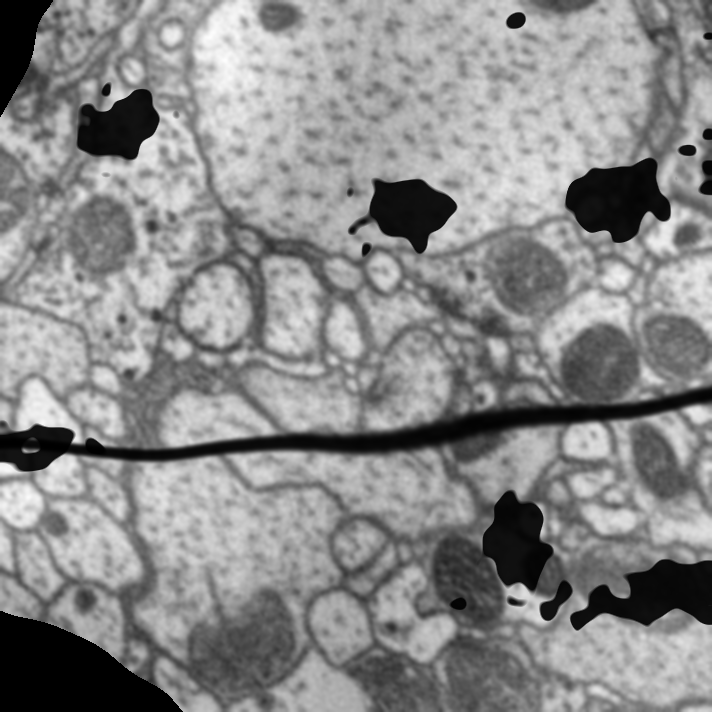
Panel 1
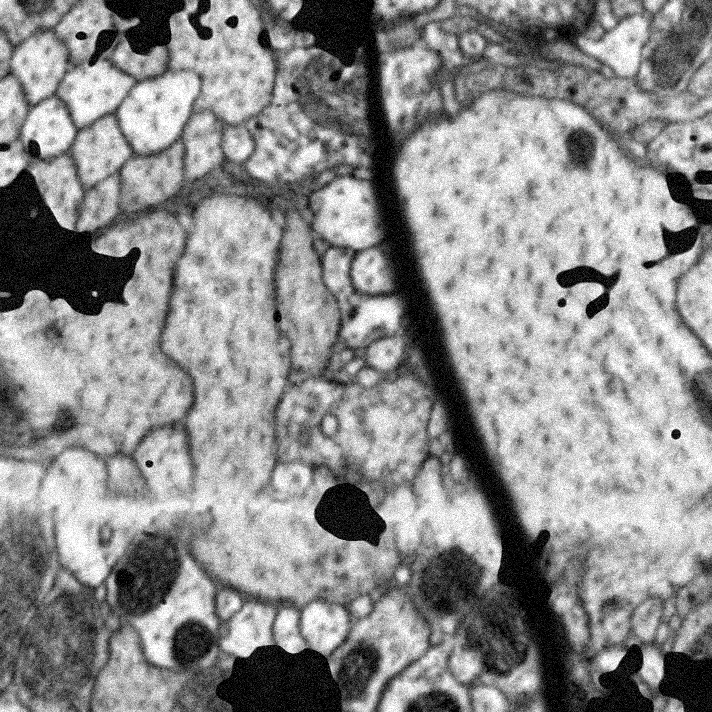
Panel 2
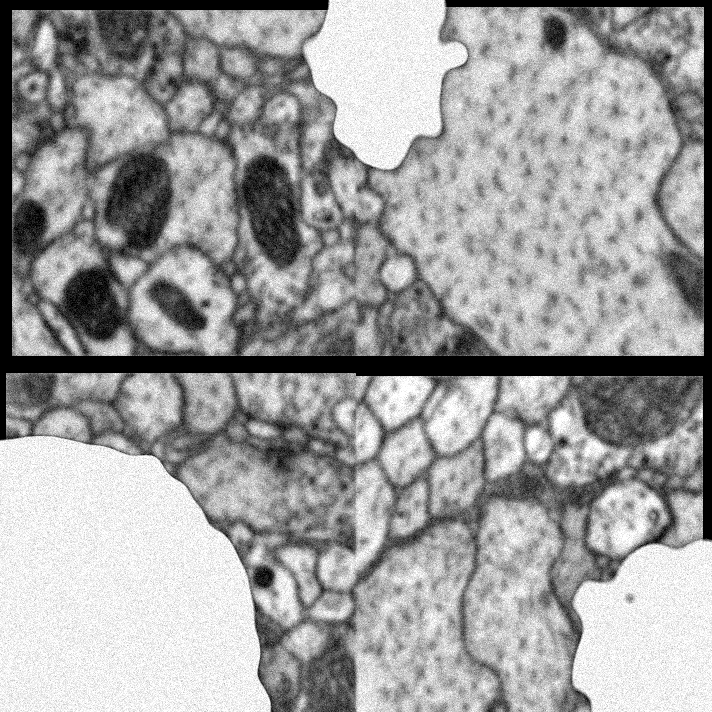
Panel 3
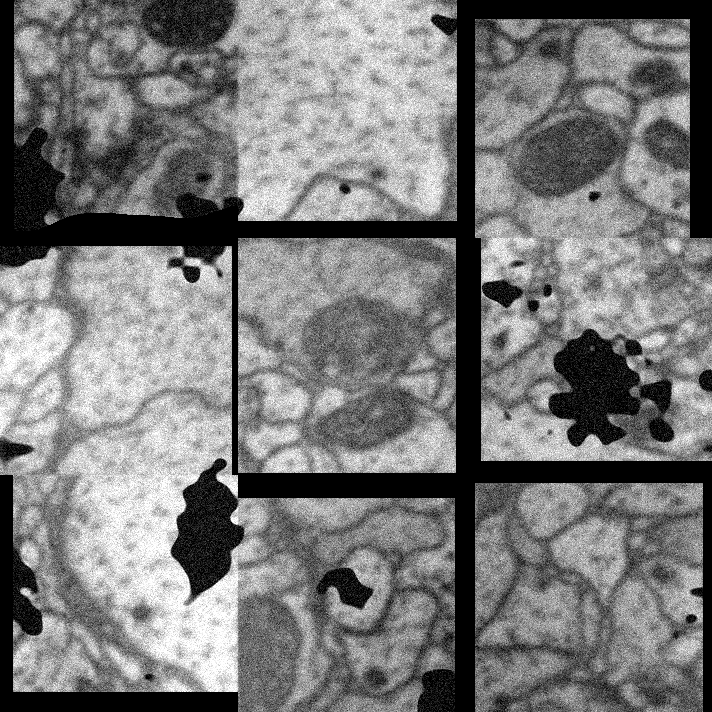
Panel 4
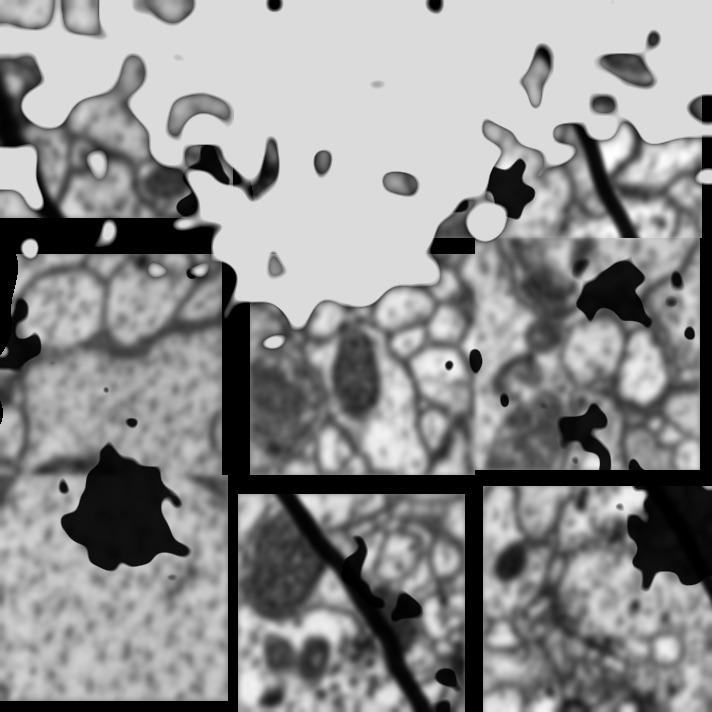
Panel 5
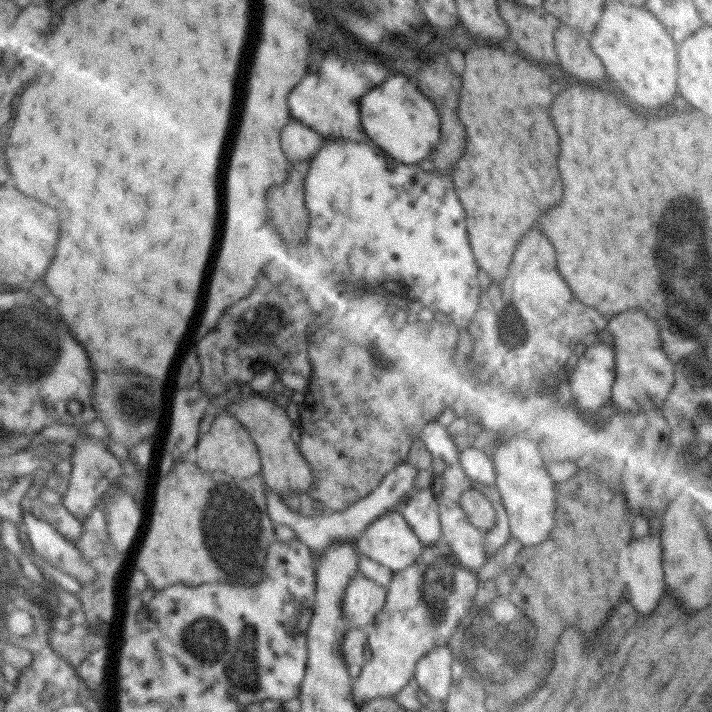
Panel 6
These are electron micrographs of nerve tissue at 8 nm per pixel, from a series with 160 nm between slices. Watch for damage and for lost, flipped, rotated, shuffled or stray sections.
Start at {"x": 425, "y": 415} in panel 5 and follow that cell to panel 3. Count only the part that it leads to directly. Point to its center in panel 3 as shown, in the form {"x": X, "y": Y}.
{"x": 55, "y": 320}

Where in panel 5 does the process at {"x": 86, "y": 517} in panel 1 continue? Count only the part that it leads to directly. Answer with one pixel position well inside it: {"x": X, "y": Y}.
{"x": 145, "y": 292}

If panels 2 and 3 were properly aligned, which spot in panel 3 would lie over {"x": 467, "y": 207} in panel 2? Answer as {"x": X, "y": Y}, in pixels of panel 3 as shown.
{"x": 463, "y": 117}

